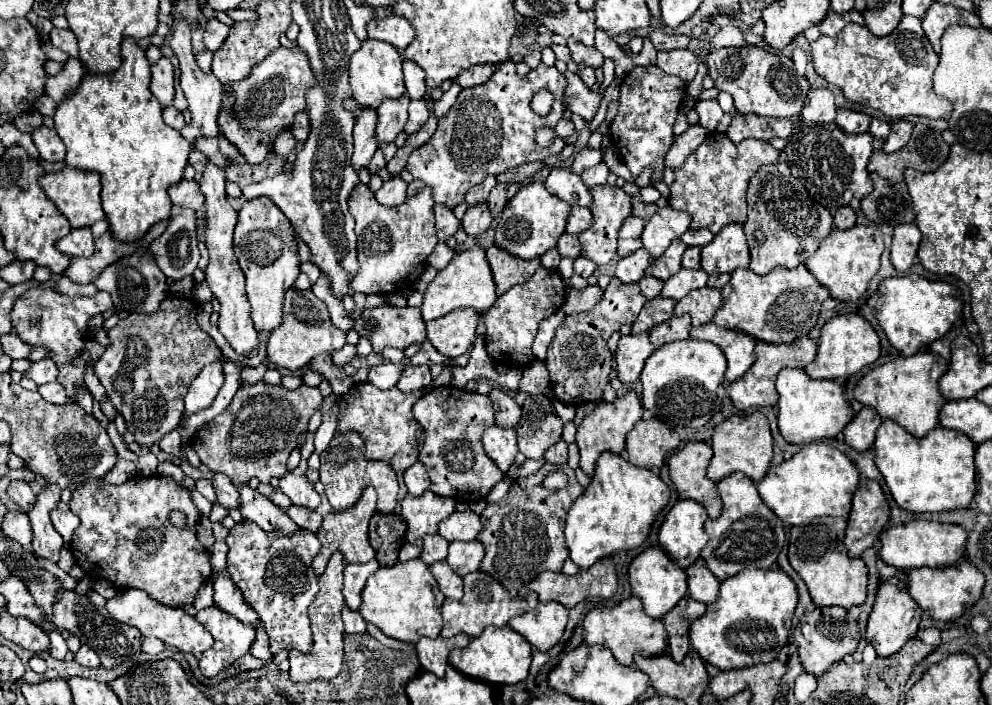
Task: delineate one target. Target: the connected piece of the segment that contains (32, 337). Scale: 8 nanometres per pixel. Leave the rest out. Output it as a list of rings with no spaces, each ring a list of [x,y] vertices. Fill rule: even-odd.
[[[40,287],[34,291],[26,291],[16,299],[12,309],[12,327],[16,335],[30,347],[44,347],[50,353],[50,359],[58,367],[58,383],[66,389],[68,401],[74,401],[76,389],[86,387],[84,371],[86,367],[94,367],[94,363],[102,357],[106,347],[95,340],[88,340],[88,321],[94,315],[104,313],[112,307],[112,299],[108,293],[100,291],[94,297],[66,297],[56,293],[52,287]]]

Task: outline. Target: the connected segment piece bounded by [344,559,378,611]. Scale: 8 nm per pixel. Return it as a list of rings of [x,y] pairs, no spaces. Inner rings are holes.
[[[376,559],[362,563],[362,565],[344,565],[344,597],[346,597],[346,605],[352,611],[360,611],[360,603],[362,603],[362,589],[366,585],[366,579],[378,569]]]

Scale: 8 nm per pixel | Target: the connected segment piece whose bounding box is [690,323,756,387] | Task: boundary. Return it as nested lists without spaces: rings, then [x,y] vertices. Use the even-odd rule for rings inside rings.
[[[706,323],[700,327],[692,327],[690,337],[698,341],[710,341],[724,351],[728,359],[724,387],[728,387],[732,381],[742,377],[756,361],[756,355],[754,355],[756,341],[750,335],[744,335],[742,331],[728,331],[714,323]]]

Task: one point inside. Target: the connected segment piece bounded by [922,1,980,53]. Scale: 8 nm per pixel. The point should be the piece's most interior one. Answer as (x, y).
(934, 23)

